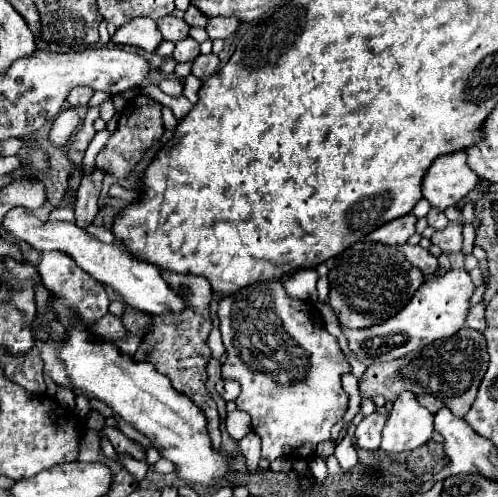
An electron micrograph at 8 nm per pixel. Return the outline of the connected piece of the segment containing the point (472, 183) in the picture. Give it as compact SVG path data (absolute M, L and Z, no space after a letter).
M464 151L440 155L436 163L426 171L422 195L432 207L444 211L456 205L464 195L468 195L478 183L478 175L466 165Z

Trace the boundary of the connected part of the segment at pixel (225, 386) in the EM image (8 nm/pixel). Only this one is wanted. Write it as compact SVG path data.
M220 379L220 381L216 383L216 391L222 395L224 401L236 401L236 397L240 395L240 385L236 385L236 381Z

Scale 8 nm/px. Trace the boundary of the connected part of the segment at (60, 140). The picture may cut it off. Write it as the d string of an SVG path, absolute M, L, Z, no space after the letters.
M68 107L68 109L62 109L60 115L56 115L56 119L52 121L52 127L50 127L50 141L58 147L64 147L70 139L70 135L76 131L76 125L78 125L78 113L74 107Z

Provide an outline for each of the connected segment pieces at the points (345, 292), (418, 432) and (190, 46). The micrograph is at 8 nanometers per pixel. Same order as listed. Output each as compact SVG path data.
M358 241L346 251L342 251L328 273L330 279L330 299L328 303L338 315L344 327L370 327L392 315L396 315L414 295L414 291L424 283L424 275L418 267L412 267L398 247L384 243Z
M404 391L388 415L380 449L386 453L406 453L426 445L432 437L434 415L418 405L414 393Z
M192 37L182 39L180 43L176 43L174 53L172 53L172 57L174 57L176 61L180 61L180 63L182 63L182 61L194 61L198 55L200 55L198 43L196 43Z

